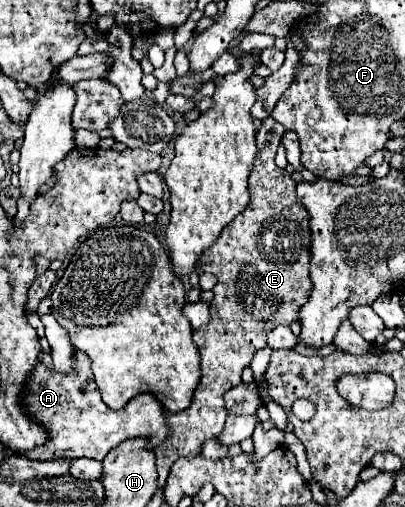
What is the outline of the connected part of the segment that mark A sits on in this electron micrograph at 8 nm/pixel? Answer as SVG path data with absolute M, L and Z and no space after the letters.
M75 350L75 372L71 376L59 376L55 370L47 370L41 362L35 366L31 380L27 382L27 392L23 398L27 412L33 414L49 432L49 440L43 446L25 452L25 456L35 460L55 460L55 458L93 458L103 460L109 450L117 448L121 442L135 436L149 436L151 446L159 446L169 436L169 424L163 404L155 394L139 394L125 408L111 410L99 394L93 380L91 360L87 354Z

